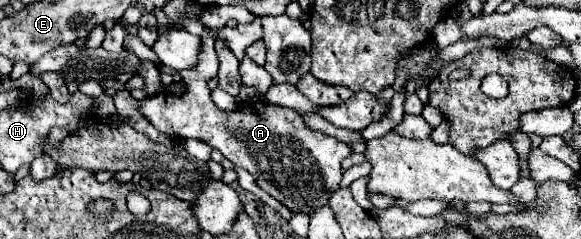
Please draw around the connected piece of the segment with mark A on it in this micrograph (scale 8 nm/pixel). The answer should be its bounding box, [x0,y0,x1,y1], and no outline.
[139,34,353,214]

